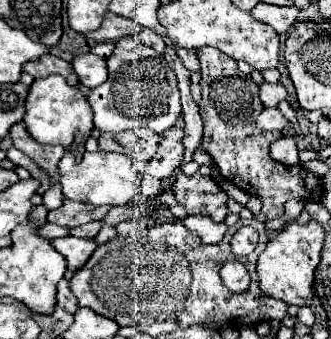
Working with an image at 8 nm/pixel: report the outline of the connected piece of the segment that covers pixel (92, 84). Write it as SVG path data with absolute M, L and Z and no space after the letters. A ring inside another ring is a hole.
M81 54L73 60L73 70L79 76L79 84L85 88L97 88L107 80L107 64L95 54Z

